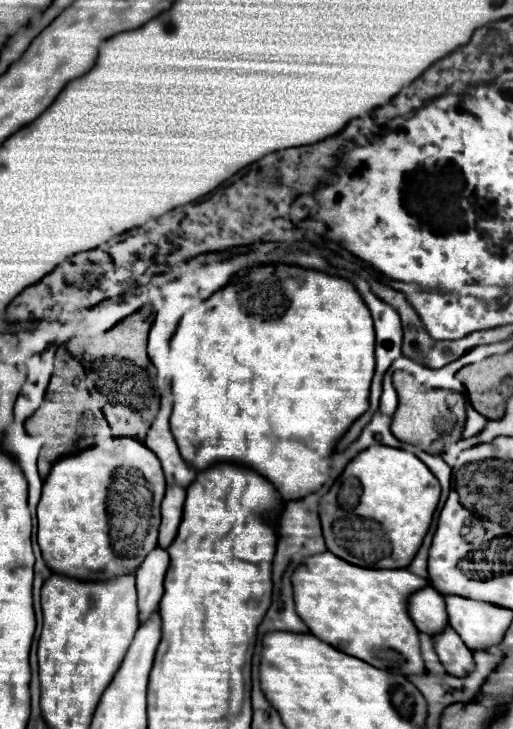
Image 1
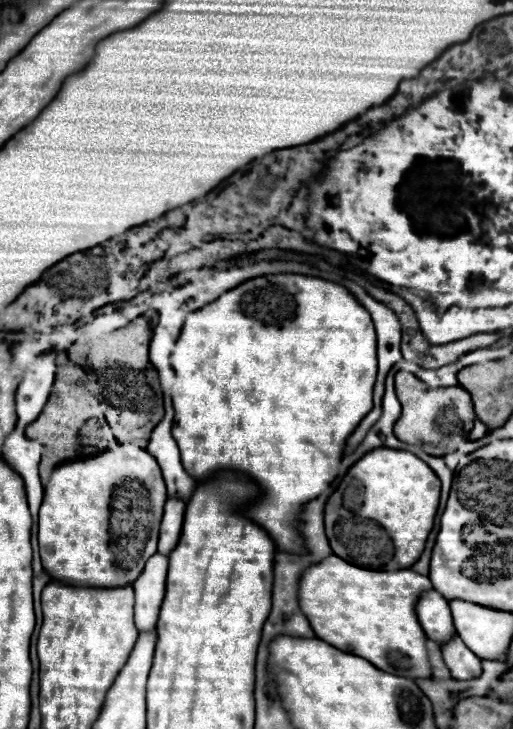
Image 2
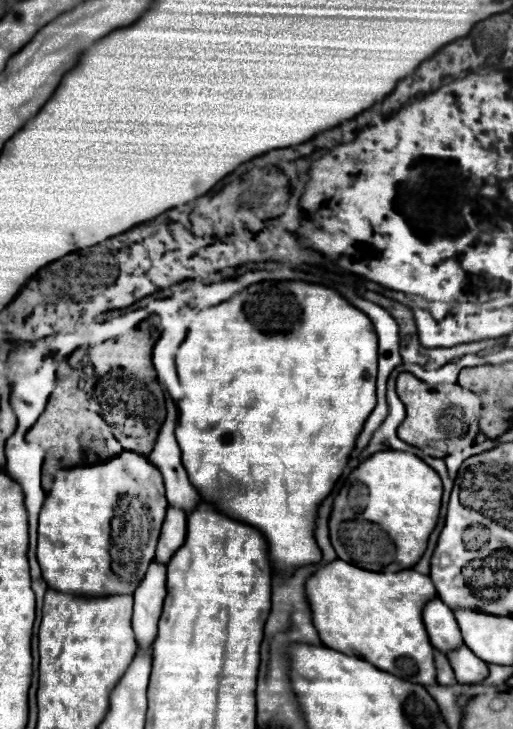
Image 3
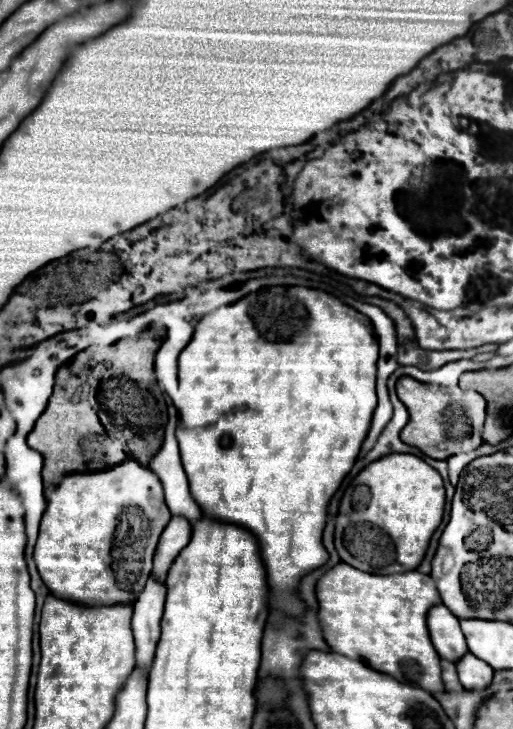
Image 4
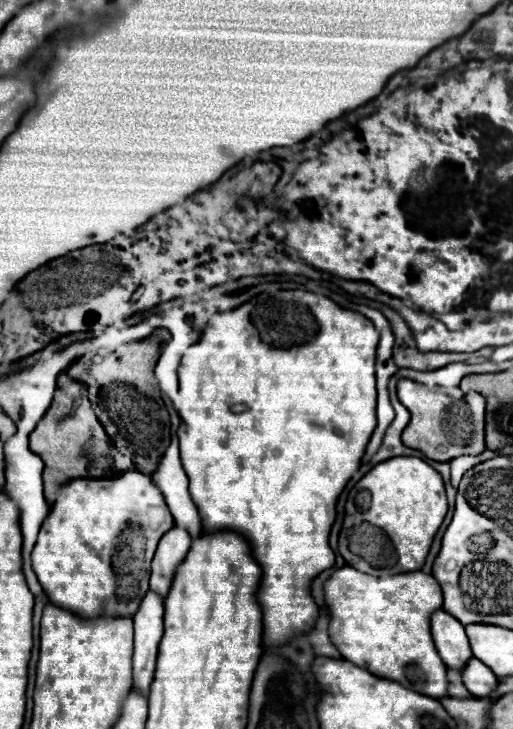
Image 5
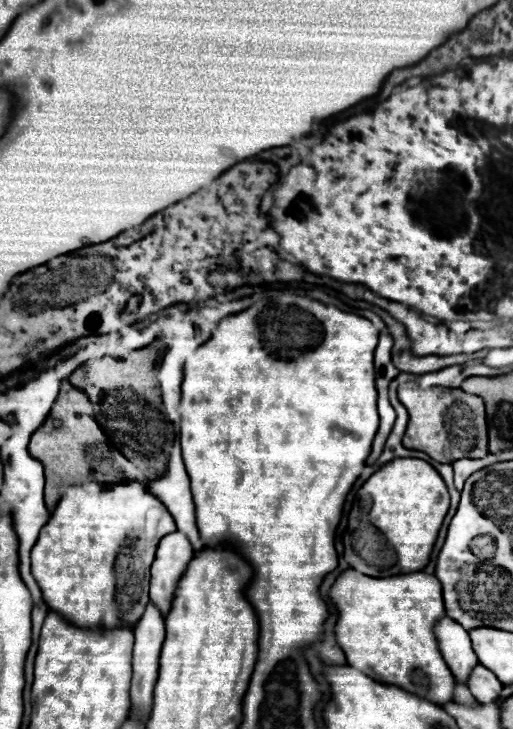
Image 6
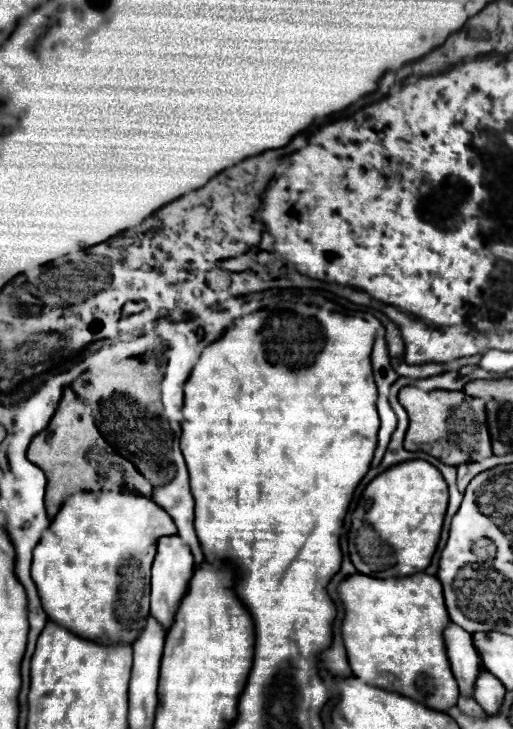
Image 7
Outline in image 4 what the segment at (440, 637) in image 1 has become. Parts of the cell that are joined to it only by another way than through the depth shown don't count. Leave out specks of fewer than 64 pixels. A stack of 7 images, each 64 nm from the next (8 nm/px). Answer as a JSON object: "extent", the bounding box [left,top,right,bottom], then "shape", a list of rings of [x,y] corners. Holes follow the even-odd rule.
{"extent":[456,652,494,690],"shape":[[[466,652],[464,658],[456,662],[456,670],[460,684],[468,686],[468,690],[484,690],[486,686],[490,686],[494,674],[494,670],[486,662],[482,662],[470,652]]]}

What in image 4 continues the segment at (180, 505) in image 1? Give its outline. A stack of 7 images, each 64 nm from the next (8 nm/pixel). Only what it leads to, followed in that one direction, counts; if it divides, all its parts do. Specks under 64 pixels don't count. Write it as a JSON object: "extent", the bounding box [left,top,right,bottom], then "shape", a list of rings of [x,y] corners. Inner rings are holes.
{"extent":[154,514,190,582],"shape":[[[172,514],[168,526],[164,528],[160,542],[156,546],[156,554],[154,554],[154,576],[164,582],[168,576],[168,568],[174,562],[176,554],[180,554],[180,550],[188,544],[190,538],[190,526],[188,520],[182,516]]]}

